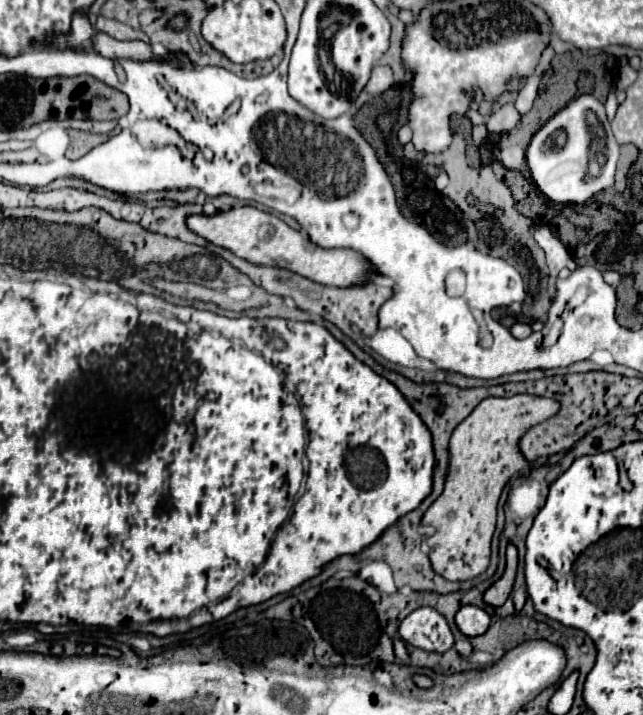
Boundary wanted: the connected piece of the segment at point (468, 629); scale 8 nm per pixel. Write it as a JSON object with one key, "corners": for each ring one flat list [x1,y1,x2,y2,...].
{"corners":[[464,606,456,612,456,626,464,636,480,636,490,626,490,616,478,606]]}

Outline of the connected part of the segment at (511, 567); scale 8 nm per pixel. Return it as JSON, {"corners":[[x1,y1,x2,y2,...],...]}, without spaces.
{"corners":[[514,546,506,548,506,570,500,580,496,580,486,592,484,592,484,602,490,606,502,606,504,600,508,598,514,578,516,578,516,566,518,566,518,552]]}

